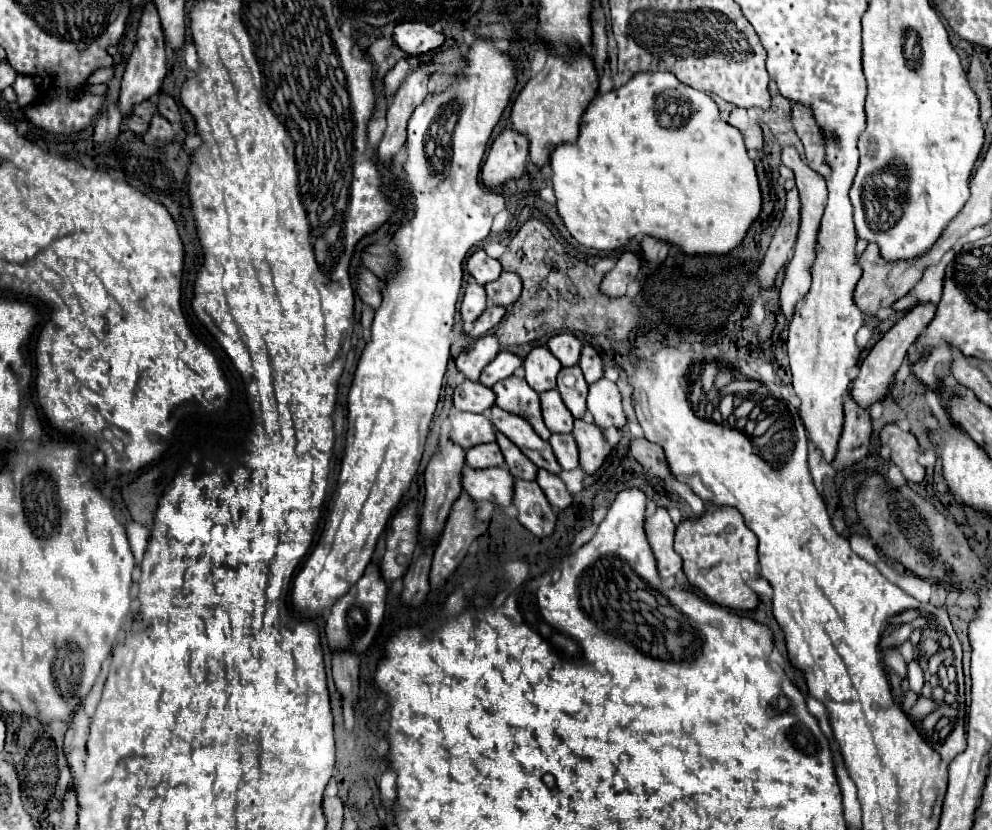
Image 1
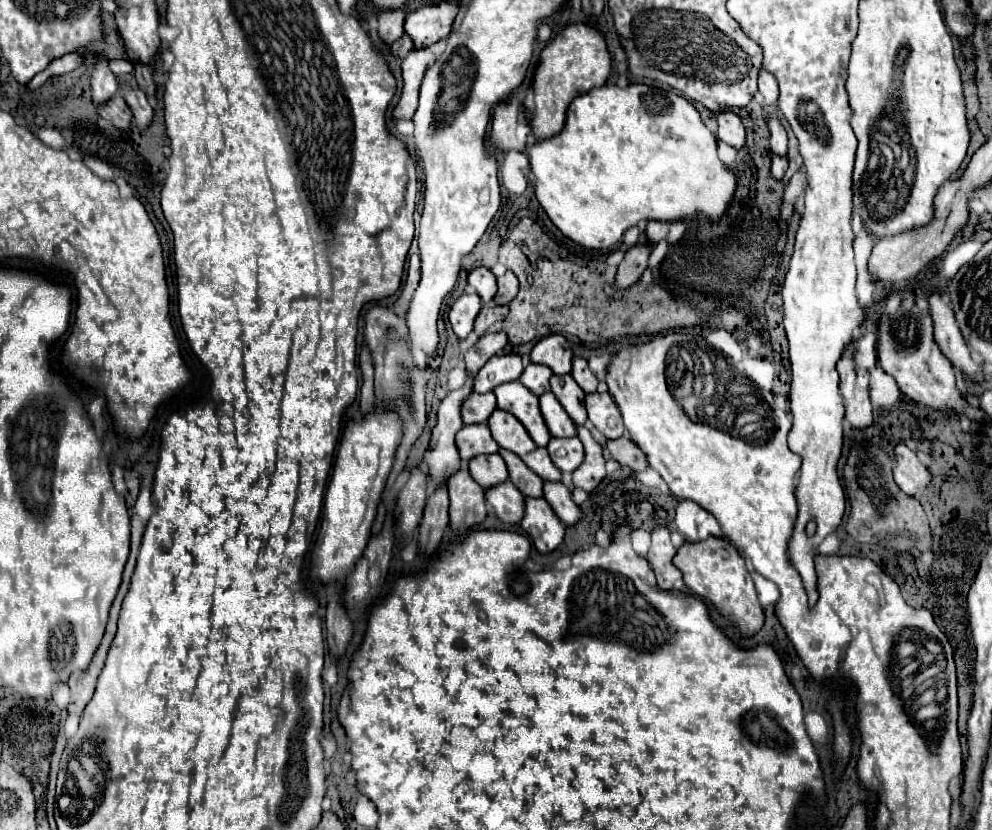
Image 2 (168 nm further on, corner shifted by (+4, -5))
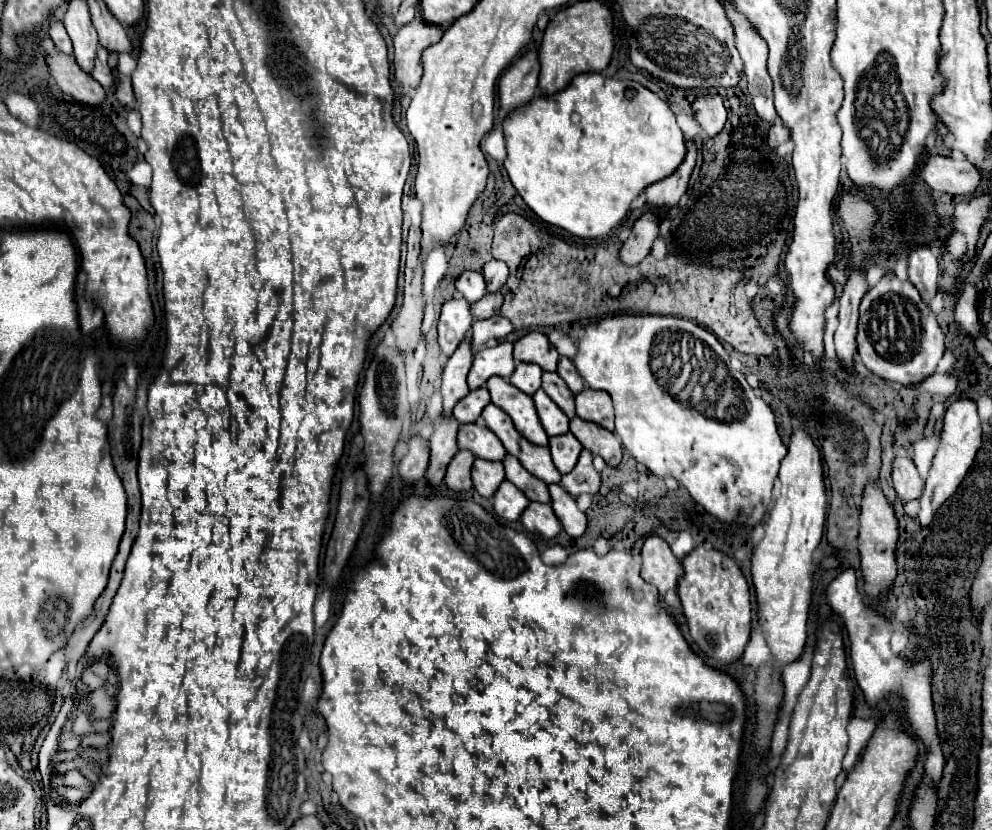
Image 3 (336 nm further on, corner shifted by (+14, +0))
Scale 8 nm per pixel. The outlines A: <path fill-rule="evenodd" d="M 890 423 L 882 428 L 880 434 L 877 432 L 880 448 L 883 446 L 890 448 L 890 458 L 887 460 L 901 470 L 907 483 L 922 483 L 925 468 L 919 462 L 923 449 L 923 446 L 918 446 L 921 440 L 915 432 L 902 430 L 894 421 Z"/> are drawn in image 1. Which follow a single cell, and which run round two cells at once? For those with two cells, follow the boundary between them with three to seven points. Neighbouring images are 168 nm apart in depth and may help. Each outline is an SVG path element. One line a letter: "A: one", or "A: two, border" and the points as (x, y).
A: one

